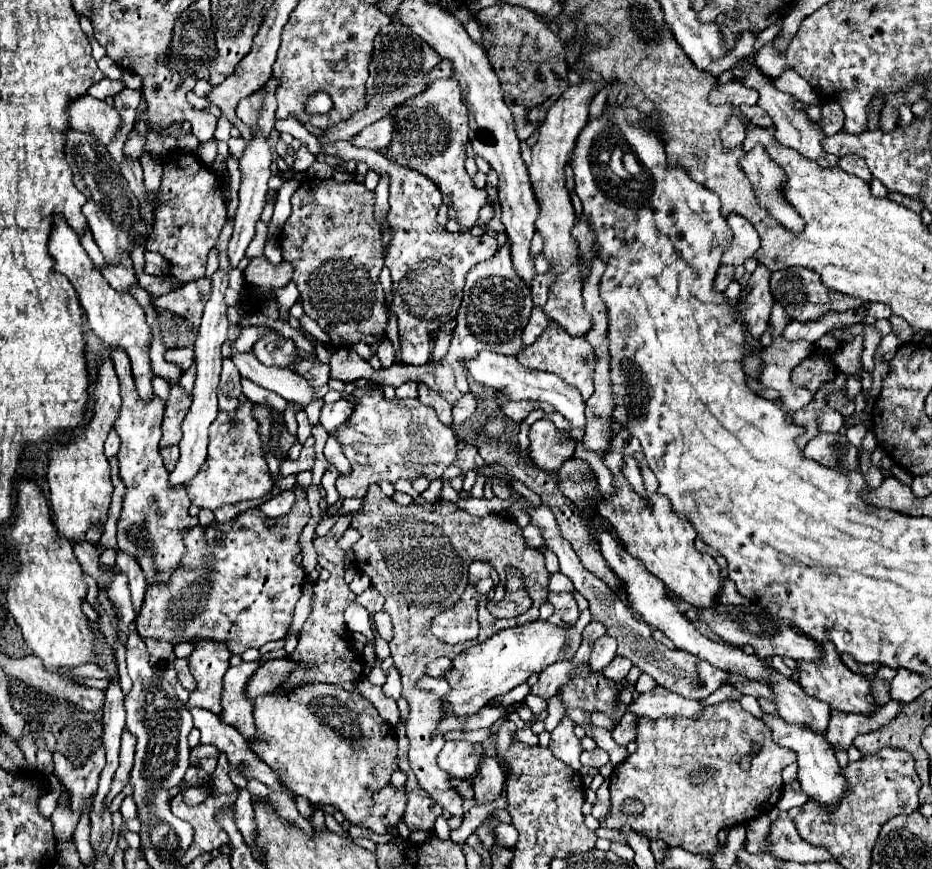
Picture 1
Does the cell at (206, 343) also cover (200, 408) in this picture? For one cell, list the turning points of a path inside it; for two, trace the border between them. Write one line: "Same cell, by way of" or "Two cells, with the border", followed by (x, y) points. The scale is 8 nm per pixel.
Same cell, by way of (202, 376)

